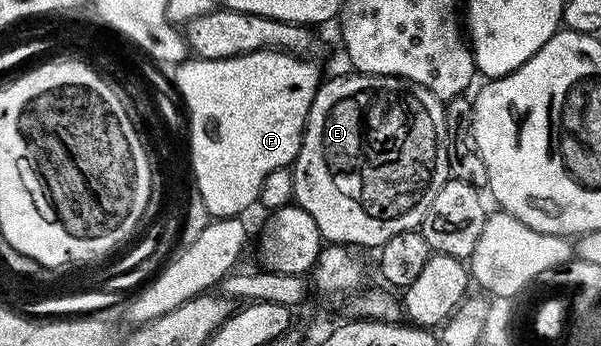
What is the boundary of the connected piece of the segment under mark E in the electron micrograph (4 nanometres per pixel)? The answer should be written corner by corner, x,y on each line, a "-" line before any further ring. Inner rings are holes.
349,74
338,75
335,79
328,80
327,83
325,80
319,86
316,97
312,101
306,118
306,131
302,135
302,144
292,164
294,203
302,207
313,218
316,230
327,244
349,245
354,249
359,249
358,247
377,249
384,241
388,241
388,237
396,237
396,233
421,228
424,213
428,213
428,205
432,205
436,193
440,193
440,189
450,178
448,145
446,144
446,108
443,100
437,99
431,91
410,83
407,79
398,79
395,75

